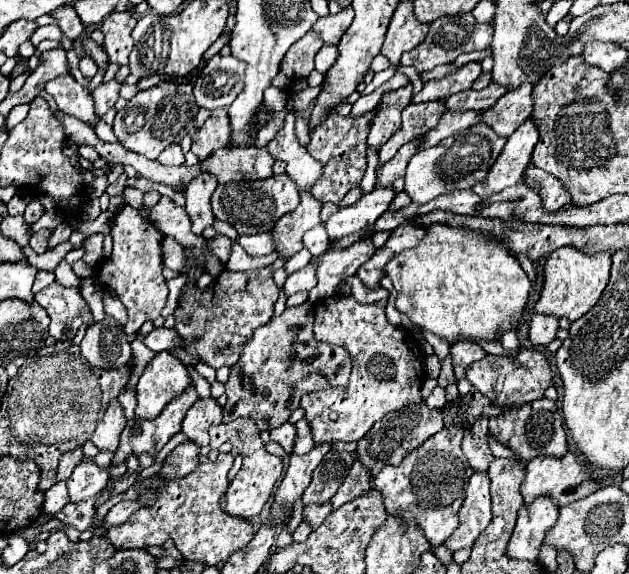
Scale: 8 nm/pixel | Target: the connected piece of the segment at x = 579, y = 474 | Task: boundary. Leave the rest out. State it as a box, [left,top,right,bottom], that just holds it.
[522,452,596,506]

